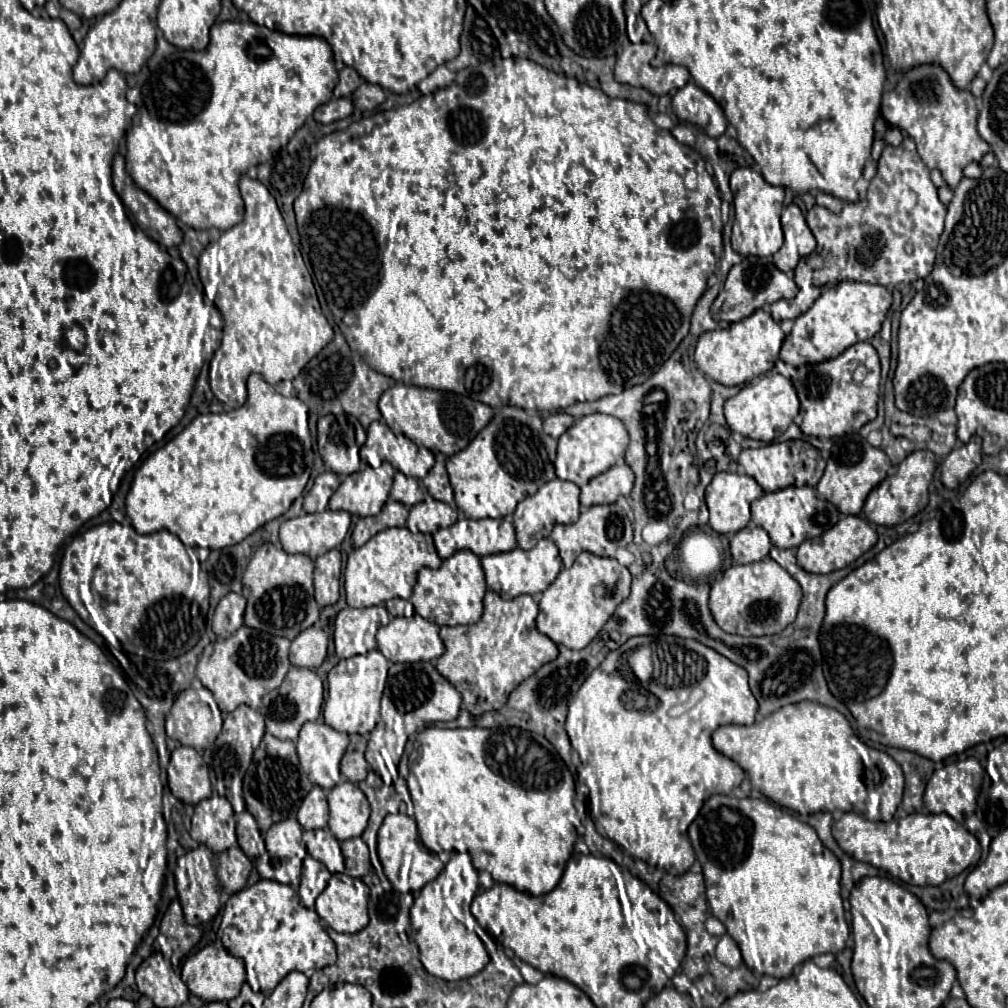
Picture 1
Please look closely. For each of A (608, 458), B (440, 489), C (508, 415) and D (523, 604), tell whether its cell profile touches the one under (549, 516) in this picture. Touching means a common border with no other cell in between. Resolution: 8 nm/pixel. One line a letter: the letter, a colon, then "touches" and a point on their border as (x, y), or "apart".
A: touches (568, 480)
B: apart
C: touches (533, 494)
D: apart

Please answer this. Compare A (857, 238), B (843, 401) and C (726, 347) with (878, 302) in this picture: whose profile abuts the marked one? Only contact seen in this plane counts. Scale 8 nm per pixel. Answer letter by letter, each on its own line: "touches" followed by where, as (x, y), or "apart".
A: touches (840, 283)
B: touches (832, 357)
C: touches (781, 346)

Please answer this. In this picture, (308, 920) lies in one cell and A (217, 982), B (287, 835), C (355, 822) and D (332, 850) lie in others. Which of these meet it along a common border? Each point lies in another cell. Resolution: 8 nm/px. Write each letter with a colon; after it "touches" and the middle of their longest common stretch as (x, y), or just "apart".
A: touches (236, 956)
B: touches (287, 885)
C: apart
D: apart

